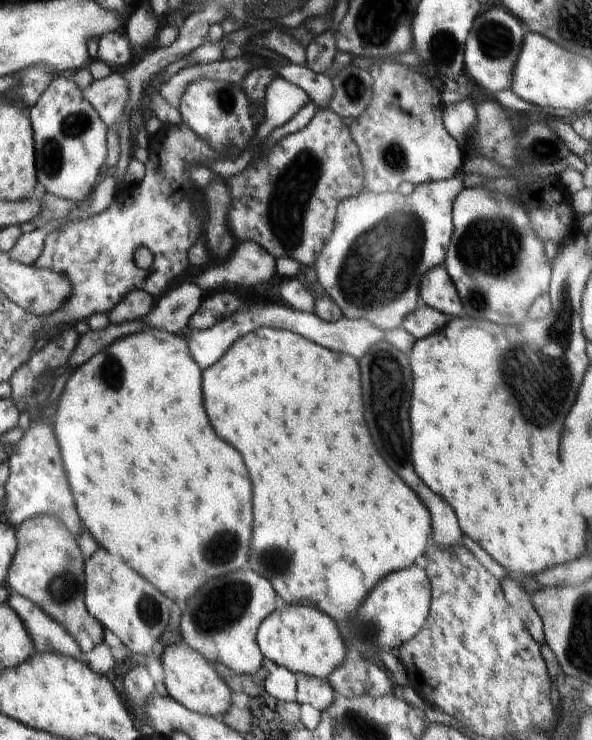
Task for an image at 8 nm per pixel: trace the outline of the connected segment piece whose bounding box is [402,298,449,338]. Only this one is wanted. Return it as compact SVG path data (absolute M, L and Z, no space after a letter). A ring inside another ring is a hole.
M419 298L418 307L404 317L402 327L414 338L424 338L428 334L434 334L442 326L446 326L448 320L449 317L438 312L435 308L430 308Z

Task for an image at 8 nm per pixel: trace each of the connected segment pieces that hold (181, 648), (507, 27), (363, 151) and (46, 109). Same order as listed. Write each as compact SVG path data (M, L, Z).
M184 639L174 642L166 648L161 655L165 670L162 692L167 692L169 697L180 703L184 708L212 718L222 718L231 706L232 691L230 687L218 676L213 663L208 662L201 654L192 650Z
M492 6L484 14L476 14L474 24L465 40L465 74L488 92L510 90L512 74L518 54L524 46L525 27L522 22L504 8Z
M391 57L380 58L370 66L368 72L372 75L372 100L365 113L348 126L358 150L362 166L366 170L366 191L376 194L394 192L401 182L410 182L414 186L452 178L464 164L464 151L442 126L444 103L442 93L434 88L433 80L419 69L398 64Z
M64 76L54 78L30 110L37 182L56 198L80 203L93 191L97 176L103 173L109 128L83 98L75 82Z

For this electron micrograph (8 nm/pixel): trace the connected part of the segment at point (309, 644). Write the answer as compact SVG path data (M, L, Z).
M282 598L274 602L272 614L262 621L256 642L262 654L278 666L285 666L294 674L311 675L322 680L327 679L347 657L340 630L328 614L310 606L290 606Z

